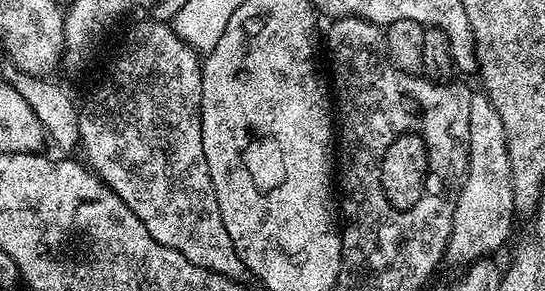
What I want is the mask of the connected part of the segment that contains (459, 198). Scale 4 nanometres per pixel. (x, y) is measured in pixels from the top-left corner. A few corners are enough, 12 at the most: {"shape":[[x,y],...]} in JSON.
{"shape":[[471,97],[466,176],[444,255],[470,265],[510,235],[500,115]]}

